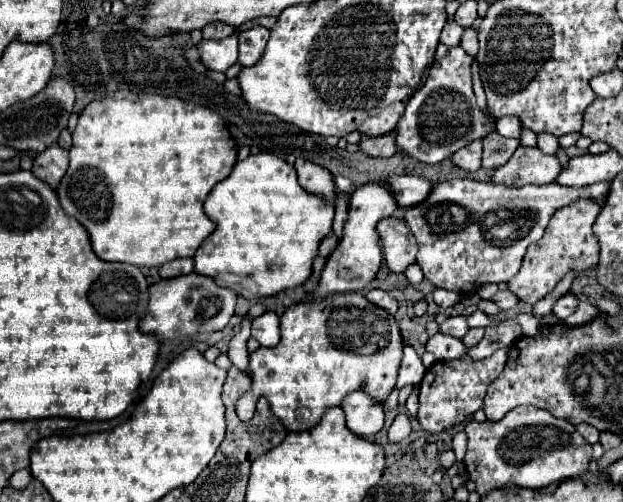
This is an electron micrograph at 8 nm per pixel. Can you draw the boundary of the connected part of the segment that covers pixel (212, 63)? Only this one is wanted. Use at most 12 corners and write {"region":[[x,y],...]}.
{"region":[[237,36],[203,40],[201,62],[225,72],[237,62]]}

